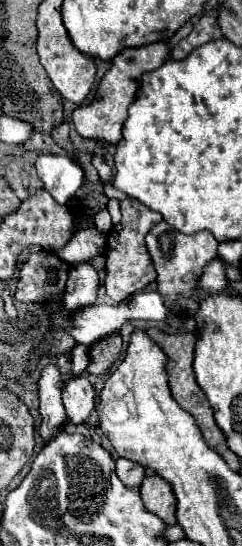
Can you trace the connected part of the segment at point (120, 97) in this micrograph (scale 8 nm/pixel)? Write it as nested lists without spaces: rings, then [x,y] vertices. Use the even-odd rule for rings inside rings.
[[[158,41],[158,43],[150,43],[150,45],[142,45],[142,47],[128,47],[128,49],[120,51],[112,59],[112,65],[106,71],[106,75],[102,77],[100,87],[96,91],[96,99],[90,105],[78,107],[72,113],[76,131],[88,139],[102,139],[106,143],[118,143],[122,137],[122,125],[128,117],[128,105],[134,101],[134,95],[138,91],[140,77],[144,73],[164,65],[166,57],[168,57],[166,41]]]

